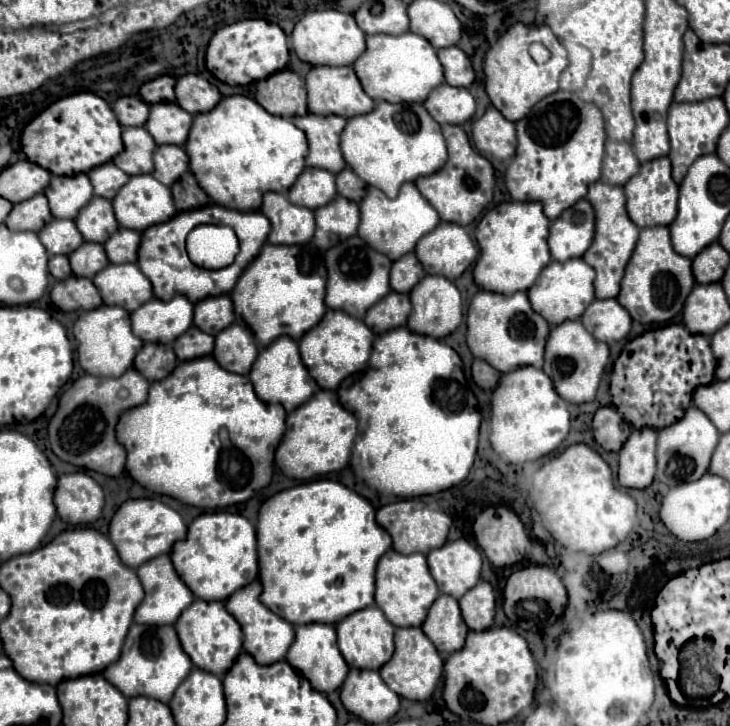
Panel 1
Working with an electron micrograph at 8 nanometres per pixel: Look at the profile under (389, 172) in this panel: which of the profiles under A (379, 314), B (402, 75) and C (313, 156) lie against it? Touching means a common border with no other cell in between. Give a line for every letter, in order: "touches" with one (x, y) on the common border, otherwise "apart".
A: apart
B: touches (399, 103)
C: touches (339, 144)

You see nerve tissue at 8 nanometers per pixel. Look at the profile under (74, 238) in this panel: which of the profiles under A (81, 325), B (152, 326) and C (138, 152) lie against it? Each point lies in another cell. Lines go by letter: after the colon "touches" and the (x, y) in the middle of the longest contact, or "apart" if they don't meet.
A: apart
B: apart
C: apart

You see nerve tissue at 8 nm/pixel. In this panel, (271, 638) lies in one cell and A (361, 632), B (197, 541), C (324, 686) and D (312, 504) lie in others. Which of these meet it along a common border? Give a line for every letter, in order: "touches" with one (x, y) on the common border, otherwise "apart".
A: apart
B: touches (239, 588)
C: touches (291, 644)
D: touches (269, 608)

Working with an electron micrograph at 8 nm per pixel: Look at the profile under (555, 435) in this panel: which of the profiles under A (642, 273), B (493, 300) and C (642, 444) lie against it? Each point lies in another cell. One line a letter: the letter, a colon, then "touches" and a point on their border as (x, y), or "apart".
A: apart
B: touches (522, 367)
C: apart

